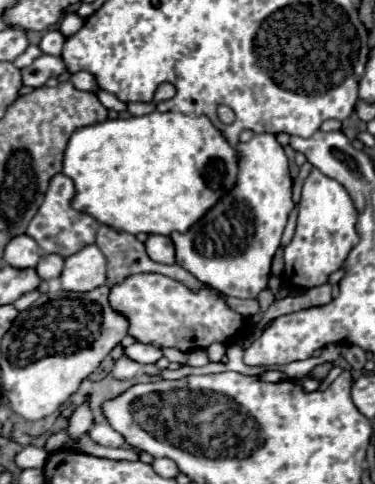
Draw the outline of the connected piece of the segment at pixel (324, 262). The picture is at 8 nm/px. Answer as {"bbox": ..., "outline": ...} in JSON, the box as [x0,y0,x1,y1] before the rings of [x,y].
{"bbox":[283,169,359,289],"outline":[[[311,169],[303,183],[303,193],[301,193],[301,207],[299,207],[299,217],[297,217],[297,229],[289,245],[285,245],[285,273],[283,277],[293,285],[301,289],[311,289],[325,285],[329,281],[329,275],[337,269],[343,267],[343,261],[347,259],[349,251],[359,243],[359,233],[355,229],[357,225],[357,209],[353,205],[353,199],[349,197],[347,189],[337,183],[335,179],[323,175],[319,169]]]}

